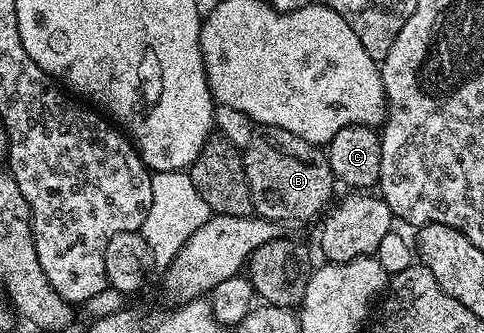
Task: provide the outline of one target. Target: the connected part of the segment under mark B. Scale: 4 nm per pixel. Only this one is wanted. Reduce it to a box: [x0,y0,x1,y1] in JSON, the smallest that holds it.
[242,126,337,224]

